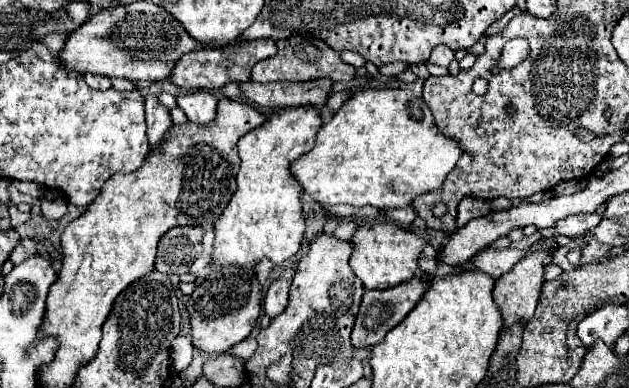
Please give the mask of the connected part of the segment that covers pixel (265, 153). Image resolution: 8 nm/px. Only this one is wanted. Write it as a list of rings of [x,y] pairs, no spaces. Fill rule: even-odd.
[[[312,105],[280,109],[264,125],[238,141],[238,153],[242,159],[240,171],[236,175],[238,187],[214,223],[216,239],[208,263],[210,267],[240,265],[254,269],[264,257],[270,257],[276,267],[296,255],[302,245],[304,215],[302,185],[290,175],[290,165],[294,159],[314,147],[320,125],[322,121],[318,109]]]

